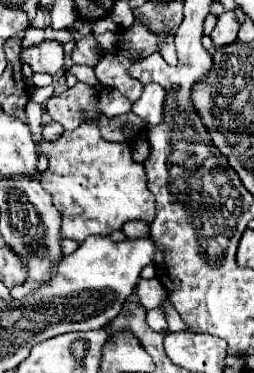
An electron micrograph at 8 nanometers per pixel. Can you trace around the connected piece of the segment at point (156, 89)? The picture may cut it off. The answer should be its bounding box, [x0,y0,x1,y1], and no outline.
[132,84,166,126]

